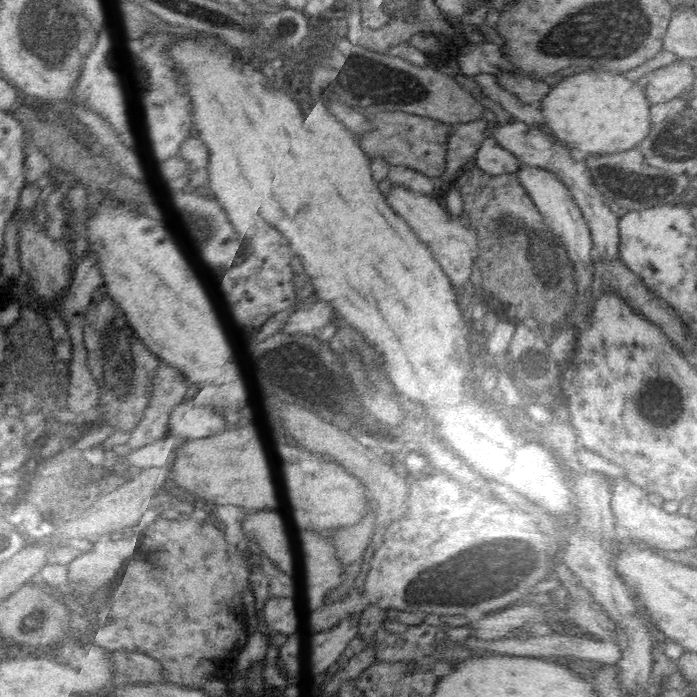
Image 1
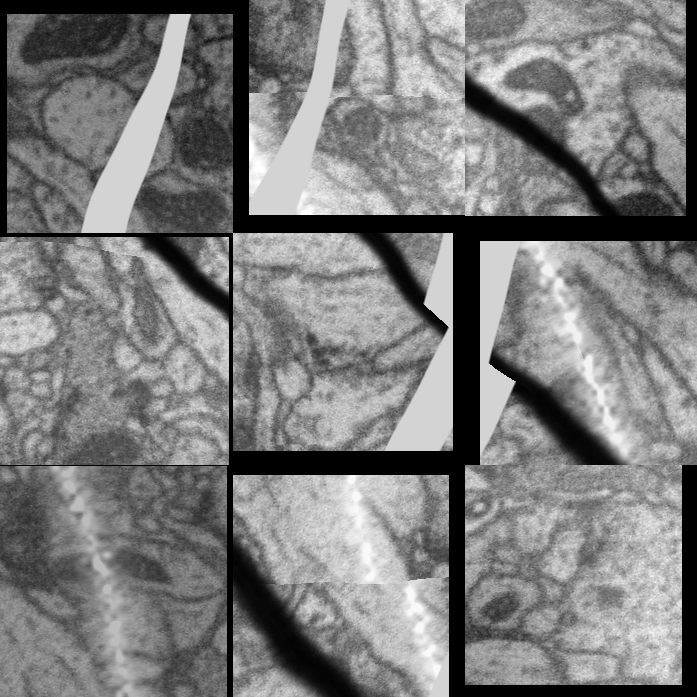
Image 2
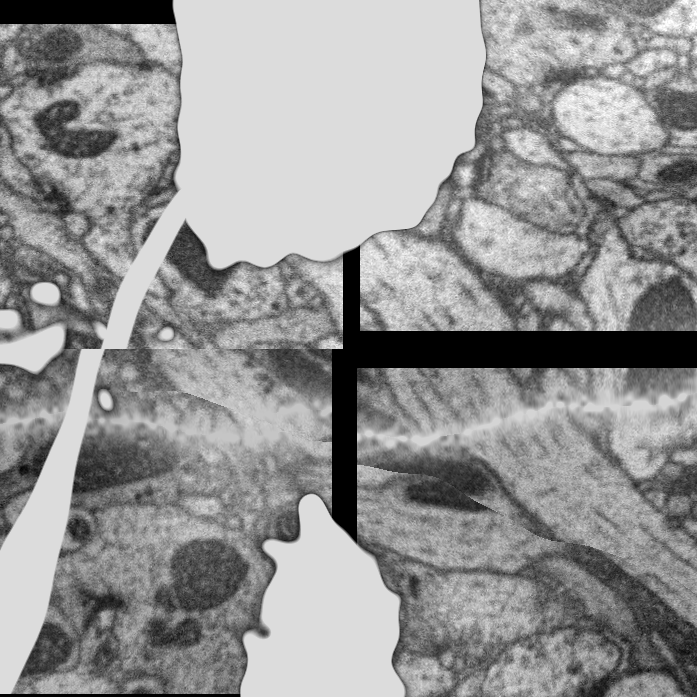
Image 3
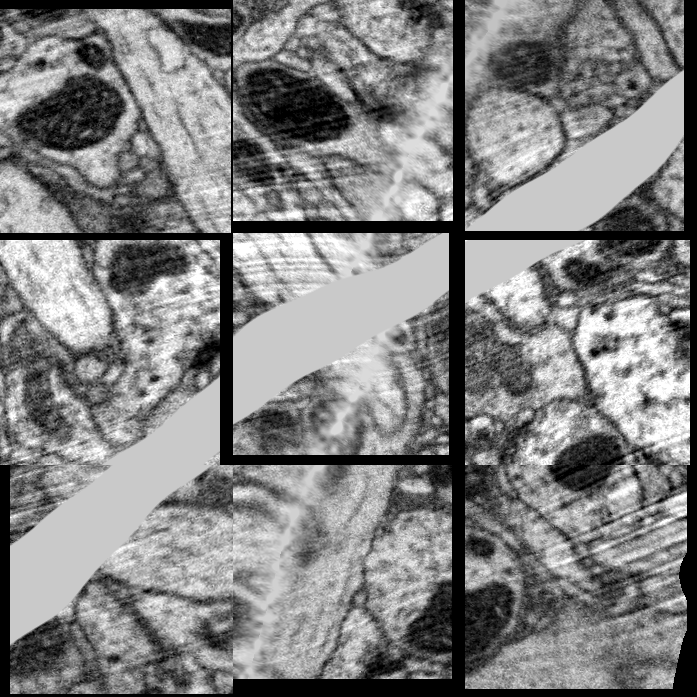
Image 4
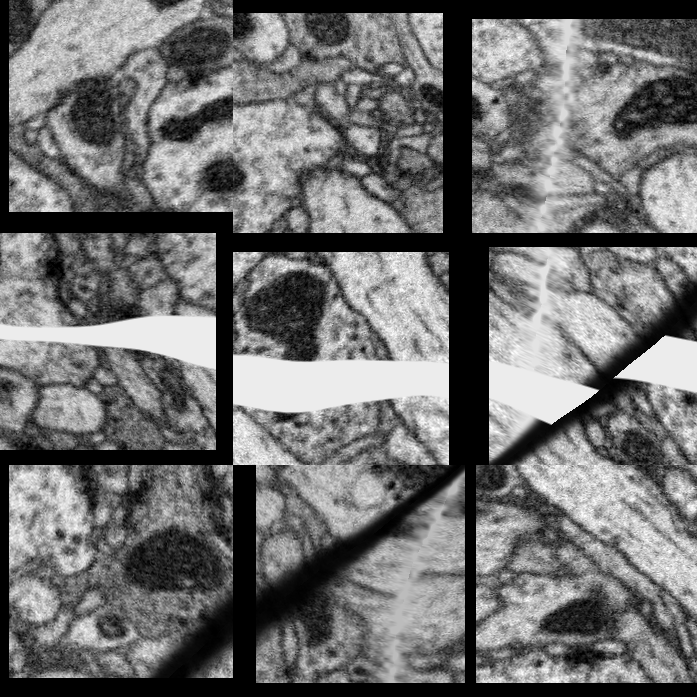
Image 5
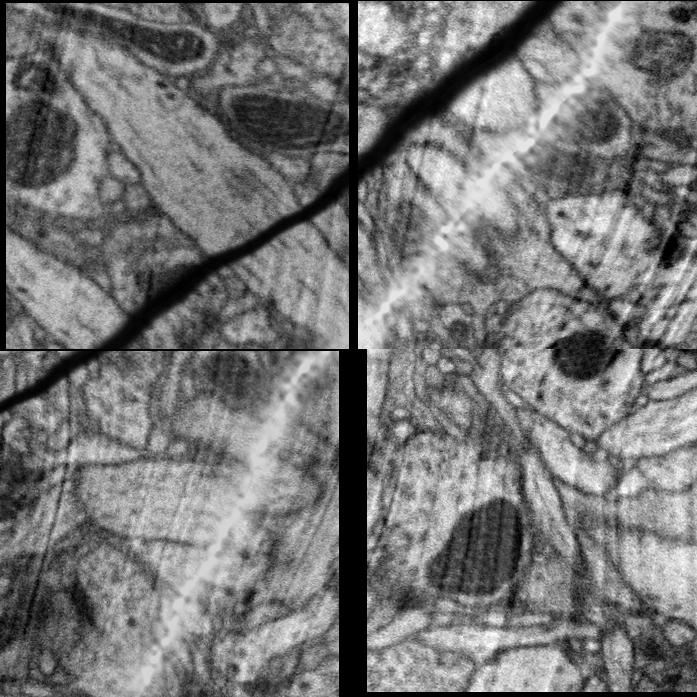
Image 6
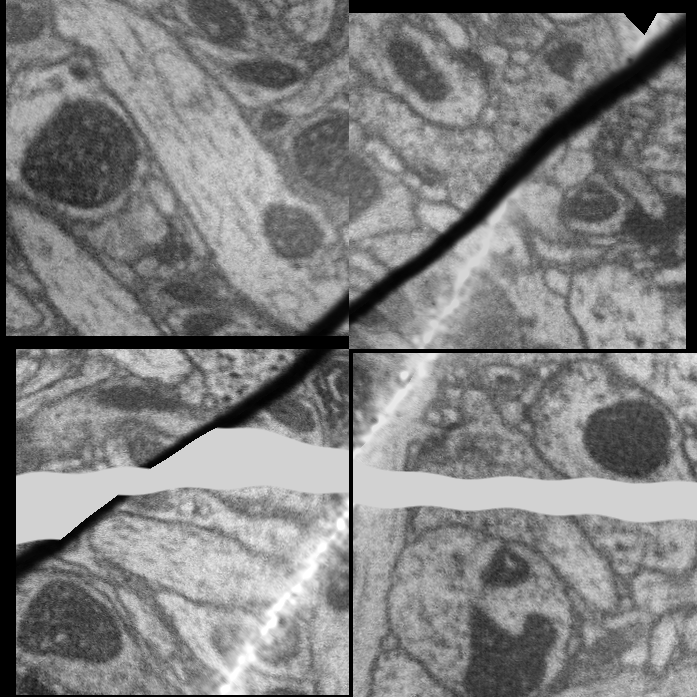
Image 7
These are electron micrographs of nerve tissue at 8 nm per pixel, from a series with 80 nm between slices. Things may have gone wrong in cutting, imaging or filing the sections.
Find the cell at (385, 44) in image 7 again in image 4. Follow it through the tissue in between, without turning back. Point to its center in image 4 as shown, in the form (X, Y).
(395, 28)

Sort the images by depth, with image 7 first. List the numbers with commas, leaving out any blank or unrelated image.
7, 4, 6, 1, 2, 5, 3

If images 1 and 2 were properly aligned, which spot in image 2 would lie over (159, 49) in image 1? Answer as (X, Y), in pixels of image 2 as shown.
(578, 51)

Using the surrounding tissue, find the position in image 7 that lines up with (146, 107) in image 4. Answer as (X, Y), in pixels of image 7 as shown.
(165, 151)

